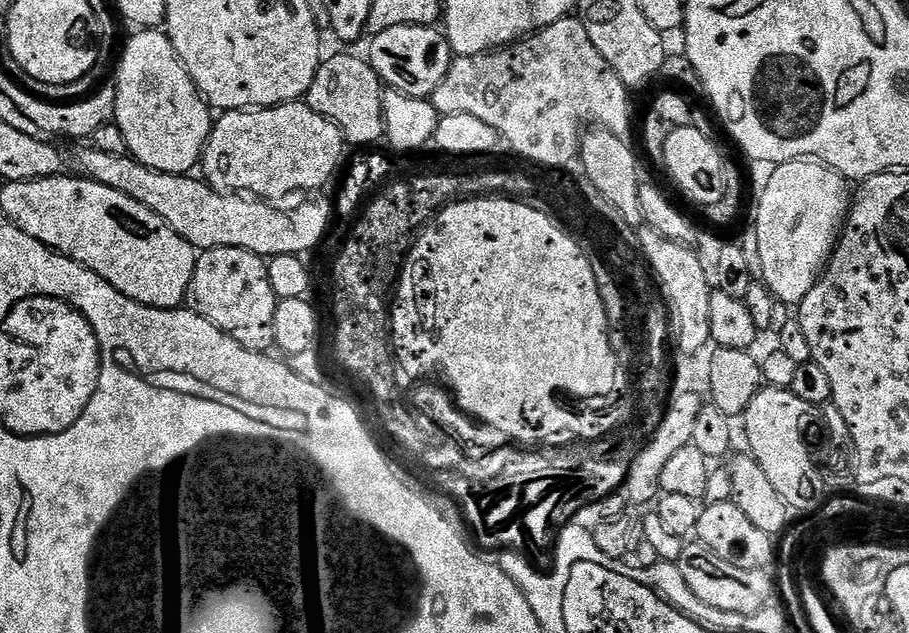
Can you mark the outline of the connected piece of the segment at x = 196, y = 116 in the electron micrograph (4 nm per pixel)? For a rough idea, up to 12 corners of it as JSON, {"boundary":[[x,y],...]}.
{"boundary":[[140,30],[116,74],[129,153],[182,176],[214,112],[170,38]]}

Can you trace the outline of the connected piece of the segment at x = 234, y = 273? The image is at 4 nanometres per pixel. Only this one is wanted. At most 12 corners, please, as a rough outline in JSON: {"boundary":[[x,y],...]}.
{"boundary":[[196,257],[186,300],[246,350],[276,343],[265,257]]}

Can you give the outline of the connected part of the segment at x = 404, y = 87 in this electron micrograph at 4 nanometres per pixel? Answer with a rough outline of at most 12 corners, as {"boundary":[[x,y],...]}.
{"boundary":[[436,26],[372,36],[372,69],[389,89],[431,97],[454,59]]}

